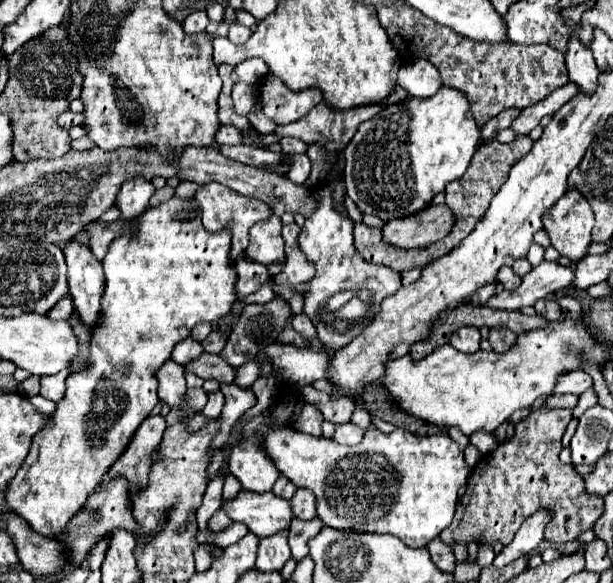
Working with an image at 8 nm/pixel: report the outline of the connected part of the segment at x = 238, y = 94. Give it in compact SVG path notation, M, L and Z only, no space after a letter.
M234 83L234 89L232 89L232 99L234 99L234 111L242 117L248 117L250 109L254 107L256 103L256 97L254 97L254 89L246 83Z

